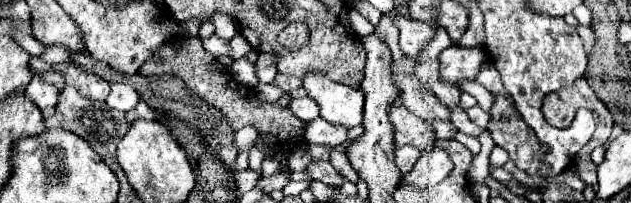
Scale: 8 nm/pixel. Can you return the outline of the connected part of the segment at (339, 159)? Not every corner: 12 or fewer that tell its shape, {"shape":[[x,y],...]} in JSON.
{"shape":[[332,151],[330,163],[348,181],[359,176],[342,151]]}

